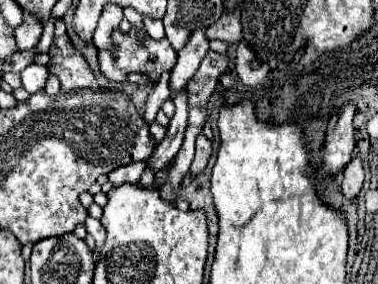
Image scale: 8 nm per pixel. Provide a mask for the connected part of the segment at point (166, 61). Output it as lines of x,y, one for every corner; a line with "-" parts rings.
131,27
129,33
123,33
121,29
115,29
111,33
113,39
113,49
99,49
99,65
101,65
101,73
109,79
109,81
125,81
127,73
143,73
151,83
157,83
159,77
165,71
171,71
173,65
177,63
177,51
171,47
171,43
163,37
159,41
151,39
149,35
145,37
137,37
137,29

